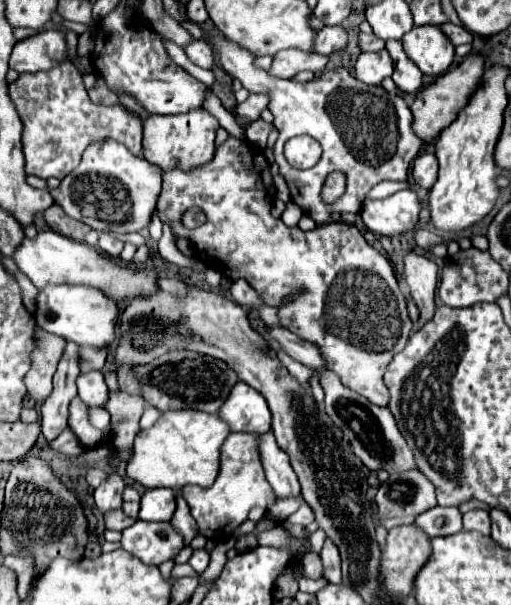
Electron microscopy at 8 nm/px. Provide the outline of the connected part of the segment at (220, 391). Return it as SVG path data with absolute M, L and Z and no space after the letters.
M191 350L167 352L149 364L137 364L133 372L141 384L143 400L161 412L203 410L207 414L217 414L221 404L229 396L231 386L237 382L237 374L223 360L203 356Z

